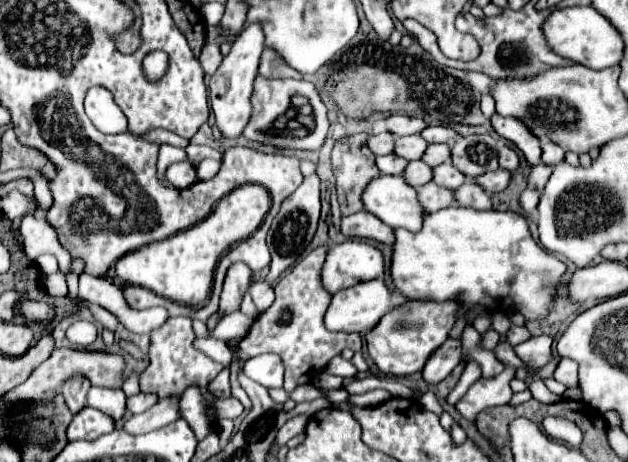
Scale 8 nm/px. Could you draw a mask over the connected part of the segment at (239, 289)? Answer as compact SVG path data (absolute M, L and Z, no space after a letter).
M234 263L228 269L226 279L224 279L222 297L220 297L220 313L222 315L230 315L230 313L240 309L242 297L248 291L248 285L250 285L250 277L252 277L250 267L246 267L242 263Z

